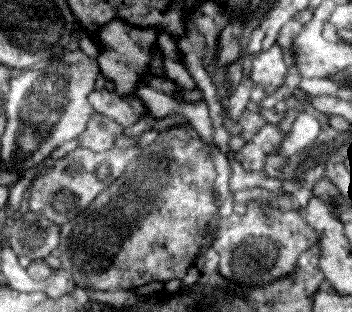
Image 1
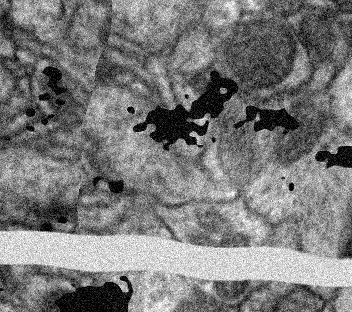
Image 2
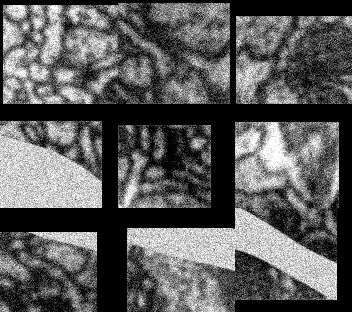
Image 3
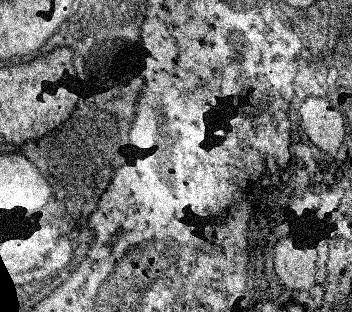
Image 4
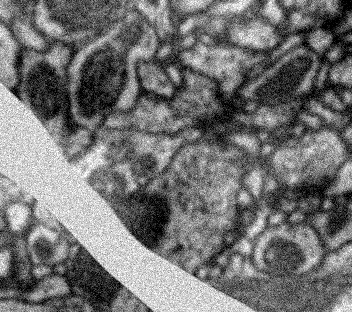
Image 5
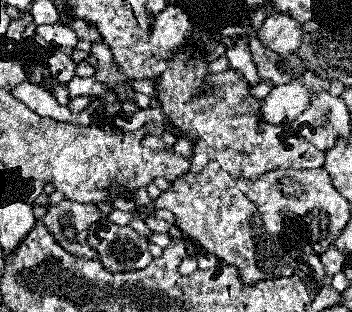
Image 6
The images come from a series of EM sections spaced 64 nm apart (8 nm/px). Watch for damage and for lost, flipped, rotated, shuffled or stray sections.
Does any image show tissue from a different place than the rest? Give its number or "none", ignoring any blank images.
4

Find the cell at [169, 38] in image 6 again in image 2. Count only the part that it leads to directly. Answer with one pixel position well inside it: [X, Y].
[92, 21]

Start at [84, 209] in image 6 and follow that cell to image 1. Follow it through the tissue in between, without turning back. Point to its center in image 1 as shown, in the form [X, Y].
[305, 168]

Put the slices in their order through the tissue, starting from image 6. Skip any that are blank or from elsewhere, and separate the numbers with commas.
6, 2, 5, 3, 1

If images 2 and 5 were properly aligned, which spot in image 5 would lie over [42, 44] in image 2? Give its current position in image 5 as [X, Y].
[305, 31]

